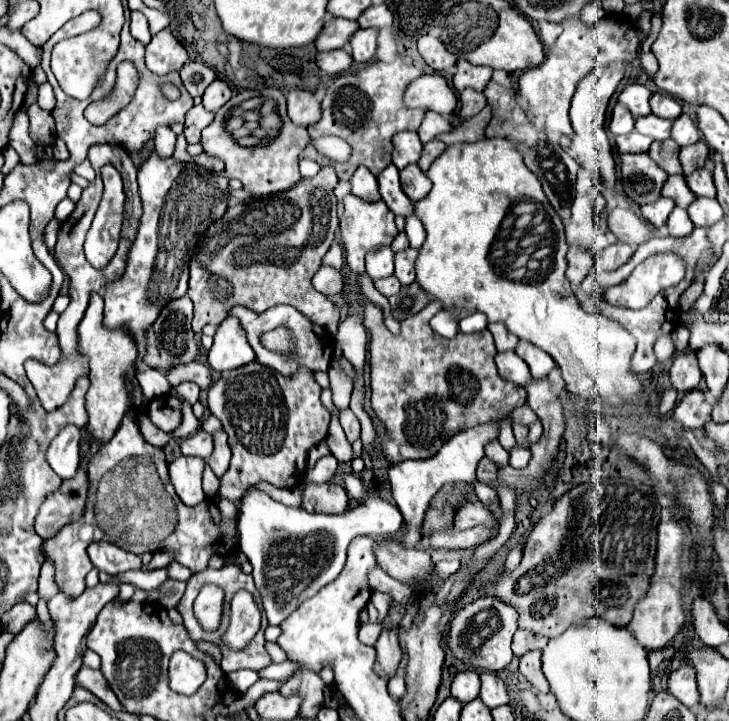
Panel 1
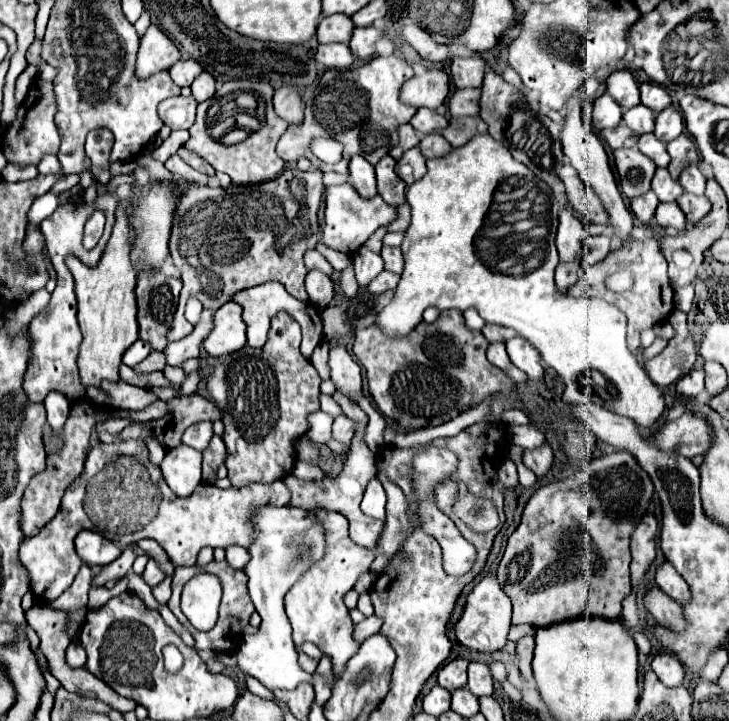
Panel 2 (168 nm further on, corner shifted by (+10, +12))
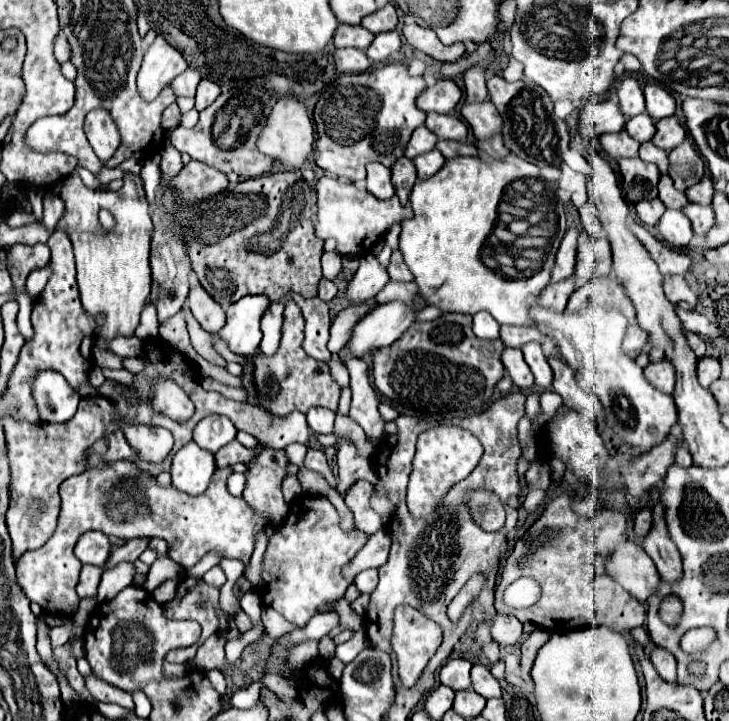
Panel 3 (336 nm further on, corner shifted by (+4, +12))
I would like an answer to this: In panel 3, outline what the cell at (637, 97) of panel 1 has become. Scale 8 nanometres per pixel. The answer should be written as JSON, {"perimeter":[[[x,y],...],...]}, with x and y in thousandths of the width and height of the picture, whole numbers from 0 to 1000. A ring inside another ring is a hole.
{"perimeter":[[[859,105],[845,117],[845,130],[850,136],[850,153],[859,164],[867,164],[883,155],[883,128],[872,108]]]}

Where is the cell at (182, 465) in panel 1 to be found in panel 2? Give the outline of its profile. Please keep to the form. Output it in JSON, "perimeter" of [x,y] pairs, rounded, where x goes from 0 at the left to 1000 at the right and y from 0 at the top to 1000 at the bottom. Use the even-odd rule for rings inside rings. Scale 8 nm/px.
{"perimeter":[[[244,619],[228,627],[219,649],[230,674],[246,689],[258,689],[274,671],[277,630],[261,619]]]}

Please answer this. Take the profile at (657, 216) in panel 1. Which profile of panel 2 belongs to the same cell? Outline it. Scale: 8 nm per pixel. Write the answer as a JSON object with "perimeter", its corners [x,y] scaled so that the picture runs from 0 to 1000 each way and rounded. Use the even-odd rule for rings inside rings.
{"perimeter":[[[892,264],[892,266],[886,266],[886,272],[870,275],[870,277],[864,280],[864,291],[870,294],[870,300],[872,300],[878,308],[889,311],[889,308],[897,302],[897,294],[900,294],[900,286],[903,286],[903,283],[905,283],[903,272],[897,272],[897,266]]]}

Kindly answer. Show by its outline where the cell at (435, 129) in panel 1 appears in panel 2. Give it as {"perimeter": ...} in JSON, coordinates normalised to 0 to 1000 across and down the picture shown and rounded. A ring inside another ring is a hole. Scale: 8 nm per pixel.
{"perimeter":[[[576,150],[568,164],[562,166],[562,172],[568,175],[568,180],[579,189],[584,186],[593,186],[593,183],[604,183],[615,175],[615,166],[604,158],[598,158],[595,153],[587,153],[587,150]]]}

